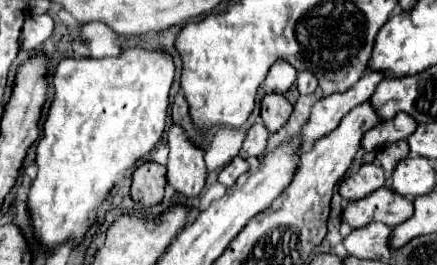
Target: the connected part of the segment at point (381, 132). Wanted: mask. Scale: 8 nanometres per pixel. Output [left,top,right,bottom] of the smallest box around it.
[361,112,417,152]

